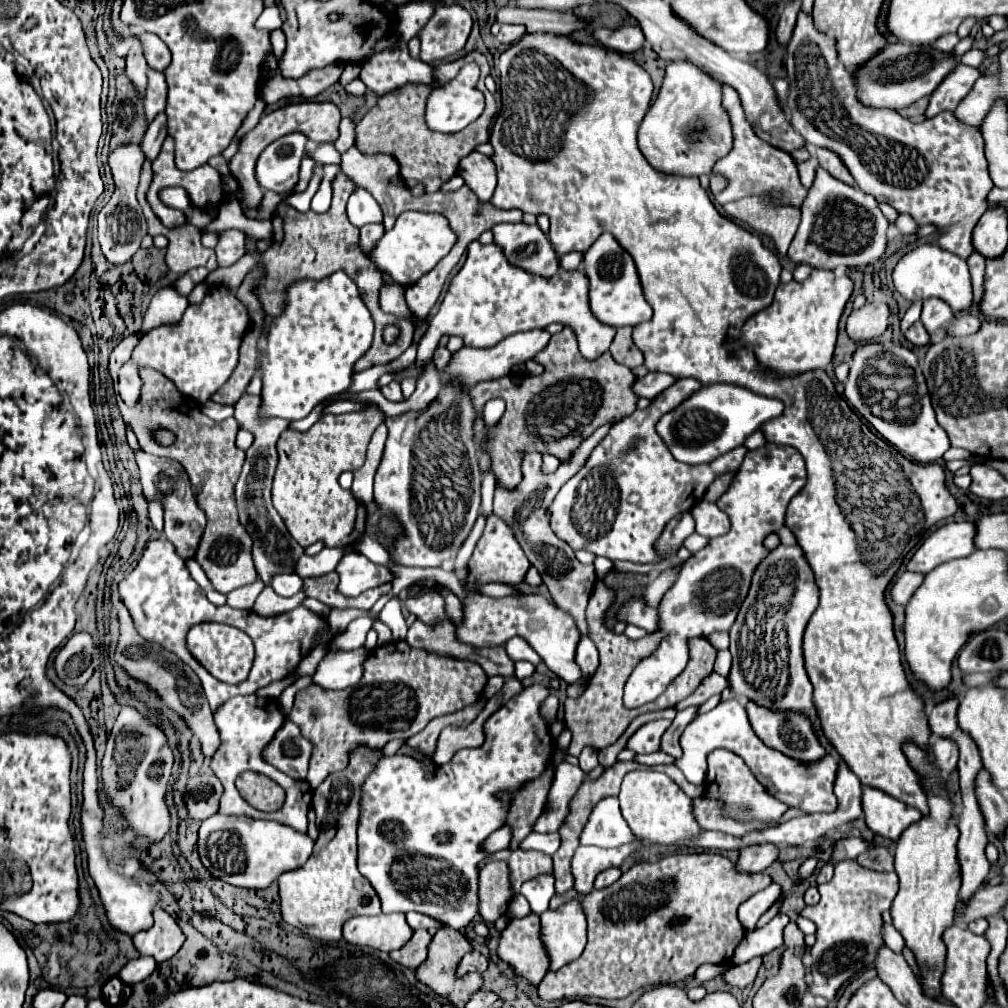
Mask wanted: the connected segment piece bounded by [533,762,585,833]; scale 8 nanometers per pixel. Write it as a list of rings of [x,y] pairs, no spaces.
[[[562,762],[554,768],[555,775],[547,795],[547,803],[543,807],[543,813],[537,817],[533,825],[533,831],[539,831],[539,833],[553,833],[559,829],[559,825],[563,823],[563,817],[567,815],[567,805],[571,797],[577,793],[577,789],[585,779],[585,773],[581,771],[581,767]]]

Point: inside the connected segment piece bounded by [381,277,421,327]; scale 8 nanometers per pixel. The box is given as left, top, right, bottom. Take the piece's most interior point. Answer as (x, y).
(392, 296)

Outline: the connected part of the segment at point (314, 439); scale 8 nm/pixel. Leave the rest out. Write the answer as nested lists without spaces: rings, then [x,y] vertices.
[[[367,401],[365,411],[357,413],[345,413],[345,415],[323,415],[309,431],[291,431],[285,429],[277,441],[277,471],[273,479],[273,505],[277,513],[283,517],[283,523],[289,533],[293,533],[293,539],[301,547],[309,547],[317,541],[323,541],[325,547],[341,547],[341,545],[351,545],[357,539],[363,537],[365,533],[365,523],[367,523],[367,511],[365,507],[353,497],[351,491],[345,491],[339,487],[337,479],[343,471],[355,471],[363,465],[365,461],[365,449],[367,441],[371,439],[371,433],[377,425],[383,423],[385,413],[381,407],[373,401]]]

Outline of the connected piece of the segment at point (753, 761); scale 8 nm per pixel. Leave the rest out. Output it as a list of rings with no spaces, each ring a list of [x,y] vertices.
[[[735,697],[721,701],[715,709],[699,715],[691,725],[687,725],[687,729],[681,735],[681,749],[683,749],[683,755],[675,761],[675,765],[695,785],[703,785],[703,781],[705,781],[709,751],[727,749],[727,751],[737,753],[745,761],[745,765],[751,769],[755,779],[763,787],[767,787],[767,791],[775,799],[785,803],[787,807],[801,809],[805,813],[835,811],[837,799],[833,795],[833,785],[837,779],[839,761],[831,753],[825,753],[825,757],[821,757],[819,761],[803,765],[803,761],[787,757],[785,753],[765,745],[753,731],[743,705]]]

